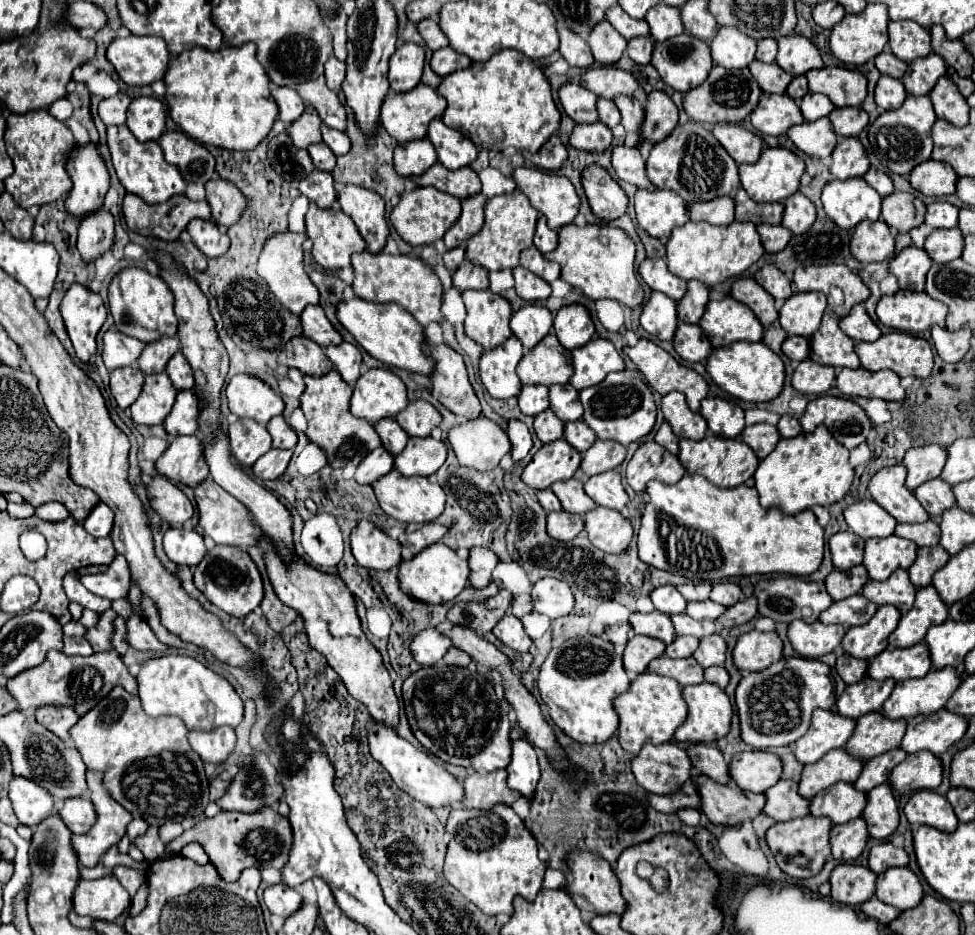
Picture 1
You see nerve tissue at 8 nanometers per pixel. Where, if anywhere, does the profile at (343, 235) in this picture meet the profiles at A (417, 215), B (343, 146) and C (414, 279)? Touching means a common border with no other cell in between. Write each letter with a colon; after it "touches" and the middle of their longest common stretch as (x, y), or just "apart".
A: apart
B: apart
C: touches (353, 254)

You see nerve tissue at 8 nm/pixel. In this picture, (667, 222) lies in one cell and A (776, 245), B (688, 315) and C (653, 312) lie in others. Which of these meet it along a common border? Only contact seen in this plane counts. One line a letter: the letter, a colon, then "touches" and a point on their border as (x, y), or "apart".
A: apart
B: apart
C: apart

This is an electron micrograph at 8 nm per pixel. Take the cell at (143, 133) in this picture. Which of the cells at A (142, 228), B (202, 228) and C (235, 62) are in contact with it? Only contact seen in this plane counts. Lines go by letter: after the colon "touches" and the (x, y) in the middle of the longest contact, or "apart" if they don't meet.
A: apart
B: apart
C: touches (166, 107)

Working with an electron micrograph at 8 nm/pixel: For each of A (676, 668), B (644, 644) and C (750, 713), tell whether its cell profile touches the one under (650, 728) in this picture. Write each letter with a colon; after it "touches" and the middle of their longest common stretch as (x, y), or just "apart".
A: touches (665, 676)
B: touches (638, 673)
C: apart

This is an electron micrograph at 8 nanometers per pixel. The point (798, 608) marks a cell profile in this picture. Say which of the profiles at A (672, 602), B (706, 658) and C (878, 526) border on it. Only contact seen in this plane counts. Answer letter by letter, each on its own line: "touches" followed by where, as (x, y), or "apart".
A: apart
B: apart
C: apart

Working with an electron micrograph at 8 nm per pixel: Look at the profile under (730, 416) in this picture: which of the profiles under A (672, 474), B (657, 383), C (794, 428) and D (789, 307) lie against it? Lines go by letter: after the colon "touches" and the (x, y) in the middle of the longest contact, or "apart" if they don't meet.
A: apart
B: touches (702, 401)
C: apart
D: apart

